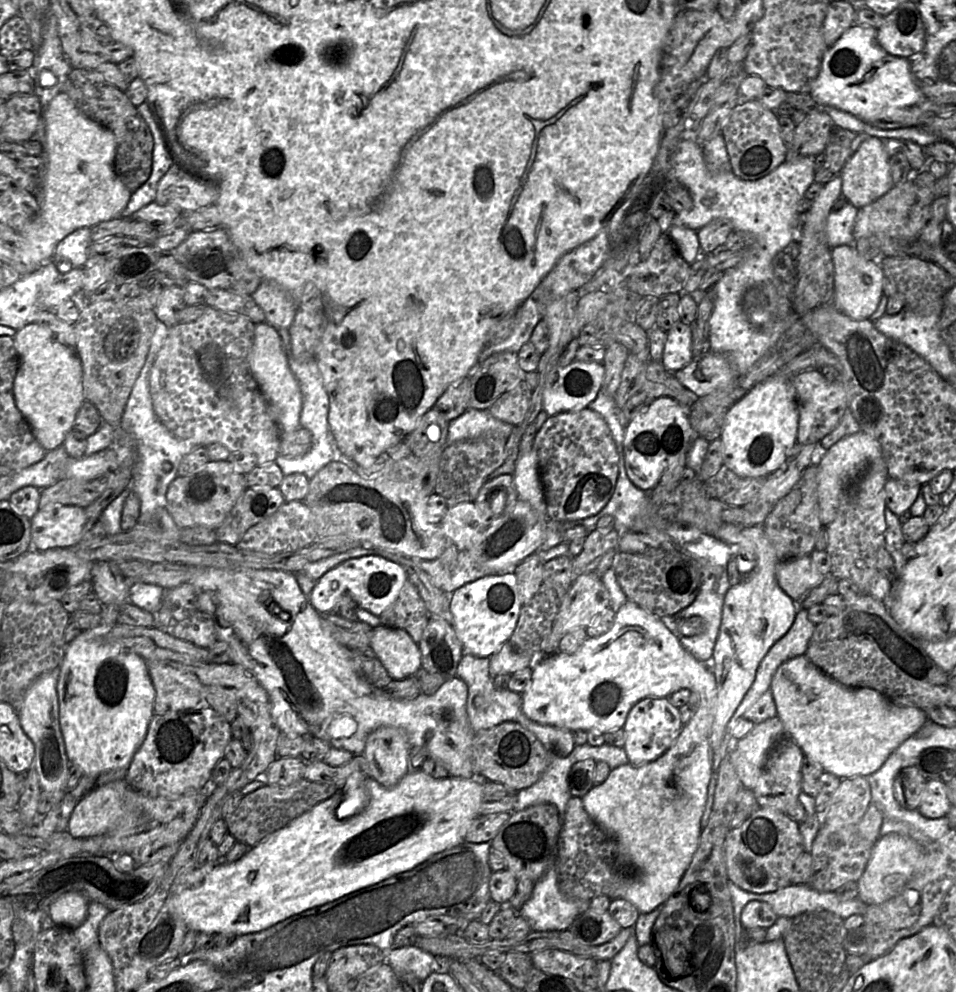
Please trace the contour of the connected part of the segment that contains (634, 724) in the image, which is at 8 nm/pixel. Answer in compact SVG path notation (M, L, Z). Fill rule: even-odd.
M645 697L629 711L623 726L626 735L624 749L629 763L643 765L664 754L677 740L683 729L679 708L668 697Z

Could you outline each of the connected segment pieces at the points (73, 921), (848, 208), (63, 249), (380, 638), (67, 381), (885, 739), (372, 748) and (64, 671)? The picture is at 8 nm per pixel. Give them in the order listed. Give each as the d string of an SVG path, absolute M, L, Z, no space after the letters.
M77 891L66 892L49 907L56 925L75 929L86 919L90 901Z
M847 203L838 210L831 210L826 223L826 241L830 247L853 245L853 227L858 209Z
M81 228L57 243L53 257L65 258L72 264L72 268L82 269L89 260L89 245L90 228Z
M382 624L376 626L370 648L393 679L413 676L422 666L419 644L404 629Z
M31 322L16 331L14 336L20 367L14 381L14 394L19 410L30 424L33 434L46 451L63 445L67 434L74 429L76 415L86 401L83 388L83 366L74 349L61 342L42 322Z
M796 656L783 663L773 675L769 689L787 737L792 739L806 757L818 761L824 772L845 778L875 773L902 742L913 736L928 721L924 711L916 707L898 706L880 692L869 688L848 688L825 678L805 657Z
M381 726L367 737L365 748L360 754L360 772L385 787L392 787L411 770L411 748L405 730L394 726Z
M96 626L90 630L82 631L68 643L65 655L59 666L57 681L57 695L59 701L59 721L61 733L66 747L66 753L70 764L77 766L83 773L92 777L98 777L102 772L114 769L127 769L132 762L133 756L143 743L149 724L154 716L154 701L156 691L150 676L148 662L140 655L130 652L117 643L105 638L111 628Z

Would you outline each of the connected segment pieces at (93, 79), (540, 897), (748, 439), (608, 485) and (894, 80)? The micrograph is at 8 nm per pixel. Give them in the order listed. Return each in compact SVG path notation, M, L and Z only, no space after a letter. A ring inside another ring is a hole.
M73 68L62 86L62 92L69 96L83 115L113 134L114 172L128 191L132 193L142 186L151 171L153 140L147 125L125 93L108 83L94 70Z
M554 861L553 866L535 882L531 897L517 914L527 920L532 931L568 930L575 918L589 908L589 902L562 896Z
M769 377L729 407L720 440L723 465L741 477L767 477L786 461L796 444L798 409L791 380Z
M589 408L549 416L537 431L533 448L538 456L548 520L580 522L599 513L615 490L618 455L604 419Z
M854 24L839 39L825 50L820 71L814 79L809 94L822 108L835 107L849 112L867 123L883 119L888 111L903 107L911 107L922 103L926 96L921 91L912 71L910 58L902 58L889 54L877 41L877 28Z

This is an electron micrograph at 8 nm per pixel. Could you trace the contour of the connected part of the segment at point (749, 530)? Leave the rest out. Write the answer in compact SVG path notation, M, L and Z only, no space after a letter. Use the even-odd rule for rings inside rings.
M722 523L712 535L732 547L751 551L756 559L753 571L742 582L733 585L725 596L719 633L710 662L717 684L715 713L709 738L714 764L715 752L727 734L727 725L752 686L760 662L773 644L789 630L798 605L777 583L776 569L779 560L762 526Z

